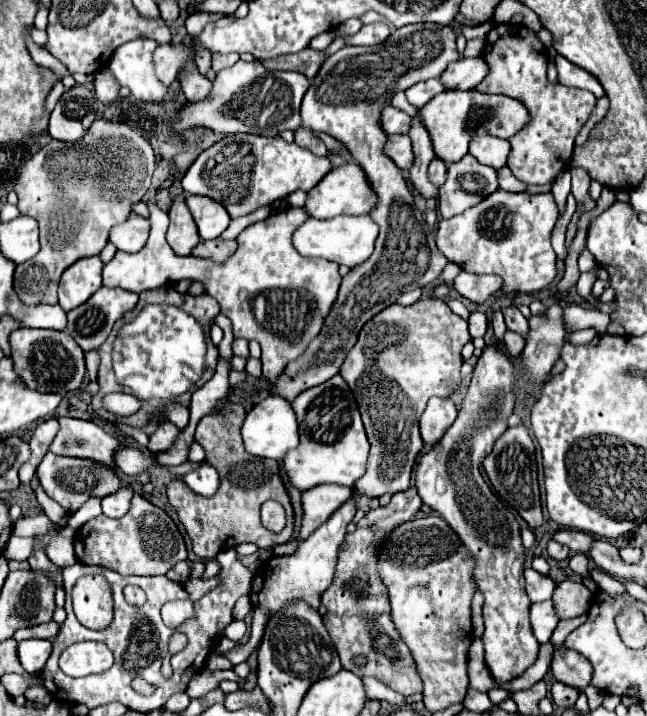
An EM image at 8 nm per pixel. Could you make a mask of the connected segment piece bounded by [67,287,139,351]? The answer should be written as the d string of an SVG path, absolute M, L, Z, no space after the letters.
M99 287L83 305L79 305L77 309L69 311L67 313L67 333L79 343L79 347L83 351L91 351L91 349L97 349L105 339L107 335L111 333L113 329L113 323L117 319L123 317L125 311L133 309L137 305L137 299L139 295L137 293L131 293L131 291L125 291L125 289L111 289L111 287Z

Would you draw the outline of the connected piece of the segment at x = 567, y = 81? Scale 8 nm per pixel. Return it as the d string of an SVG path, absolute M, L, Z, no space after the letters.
M563 55L555 57L555 65L559 71L559 83L567 85L567 87L577 87L577 89L587 89L591 91L595 97L603 97L605 91L601 87L601 83L585 69L579 69L577 65L573 65L571 61L567 61Z

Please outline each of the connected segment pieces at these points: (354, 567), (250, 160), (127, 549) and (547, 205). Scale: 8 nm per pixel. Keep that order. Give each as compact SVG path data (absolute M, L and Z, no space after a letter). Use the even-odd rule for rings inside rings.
M409 487L407 491L395 493L387 507L371 509L357 523L355 533L349 533L345 537L345 543L339 549L335 581L321 597L321 603L327 607L327 621L333 621L333 643L339 651L343 669L359 677L375 677L405 697L419 695L423 691L423 681L419 679L415 659L411 659L411 651L403 643L399 631L395 631L395 623L391 623L387 587L383 587L375 563L377 563L377 551L383 547L387 535L395 527L411 521L419 513L421 505L423 503L417 493L417 487ZM355 655L365 655L367 665L355 667L353 665Z
M227 135L219 143L205 149L183 177L183 189L191 195L207 195L221 201L231 217L247 215L263 205L271 205L277 199L291 195L297 189L313 189L329 171L333 169L329 157L317 157L311 151L299 147L297 143L287 143L281 137L259 137L259 135Z
M133 493L131 507L121 519L99 515L87 521L75 535L75 555L85 565L101 565L123 577L127 575L165 575L175 563L187 559L185 541L173 519L151 505L141 493ZM161 535L161 537L157 537ZM157 537L157 539L151 539Z
M497 189L487 199L483 199L483 203L469 207L461 215L455 215L451 219L441 219L437 231L437 247L451 263L459 265L467 273L499 275L509 287L509 291L503 293L537 293L541 289L547 289L557 275L555 251L551 247L551 231L557 217L559 213L551 193L531 195L531 193L507 193L503 189Z

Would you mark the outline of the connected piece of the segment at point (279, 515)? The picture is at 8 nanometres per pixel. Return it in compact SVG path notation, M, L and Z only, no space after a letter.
M267 501L261 507L261 519L263 519L263 527L267 527L267 531L277 533L283 531L285 527L285 511L281 503L275 501Z

